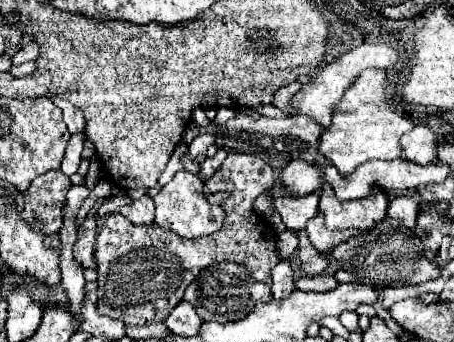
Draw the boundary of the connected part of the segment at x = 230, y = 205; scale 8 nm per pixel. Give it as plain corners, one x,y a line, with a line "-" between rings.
229,153
221,169
215,171
203,189
205,195
219,191
229,193
223,201
227,213
225,227
199,239
183,239
155,223
139,227
119,213
109,215
97,235
95,249
99,283
97,313
121,319
125,325
161,323
183,299
185,287
199,275
199,271
205,269
207,263
223,259
245,265
253,273
253,279
271,285
271,269
279,263
279,253
275,249
277,235
273,227
253,211
251,201
263,191
273,189
273,185
275,173
263,159
249,153

